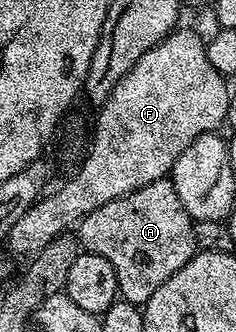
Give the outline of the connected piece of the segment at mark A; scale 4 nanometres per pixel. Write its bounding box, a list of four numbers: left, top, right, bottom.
[77,179,197,307]

